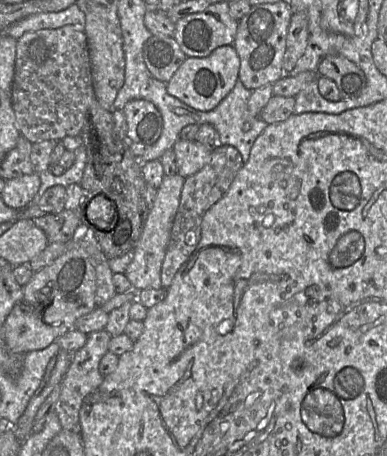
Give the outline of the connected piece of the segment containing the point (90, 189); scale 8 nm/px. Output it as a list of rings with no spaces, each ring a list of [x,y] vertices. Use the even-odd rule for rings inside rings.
[[[94,100],[88,109],[80,136],[86,150],[86,164],[80,181],[83,195],[77,209],[81,220],[81,231],[89,233],[108,260],[118,258],[133,251],[149,213],[145,201],[146,182],[141,164],[129,150],[130,143],[133,142],[118,135],[112,112],[104,108],[98,100]],[[98,194],[106,196],[115,204],[116,213],[110,229],[99,230],[88,219],[87,205]]]

